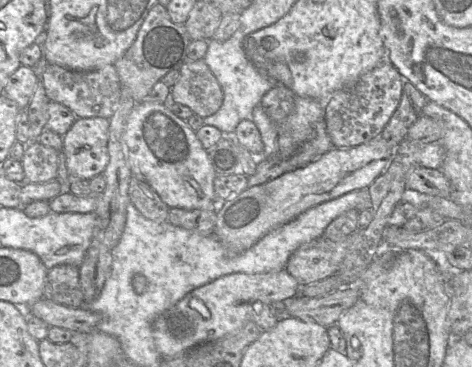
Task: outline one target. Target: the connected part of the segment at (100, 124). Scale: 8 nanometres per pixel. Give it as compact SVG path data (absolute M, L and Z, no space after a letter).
M102 117L77 118L62 137L62 152L71 179L90 180L102 174L109 162L110 120Z

